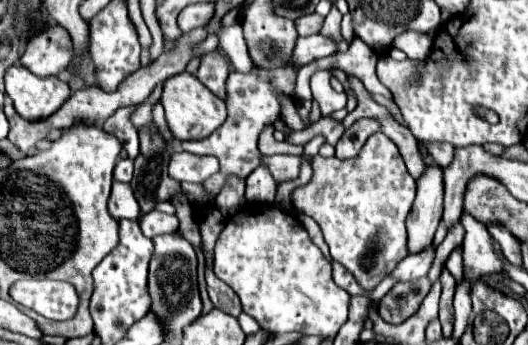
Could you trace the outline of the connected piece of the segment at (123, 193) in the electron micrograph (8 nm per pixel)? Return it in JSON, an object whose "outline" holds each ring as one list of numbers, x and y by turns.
{"outline":[[114,181,112,185,112,195,108,199,108,211,112,215,112,219,122,221,122,219,130,219,130,221,138,221,142,211,138,201,134,199,134,193,130,191,128,185]]}

